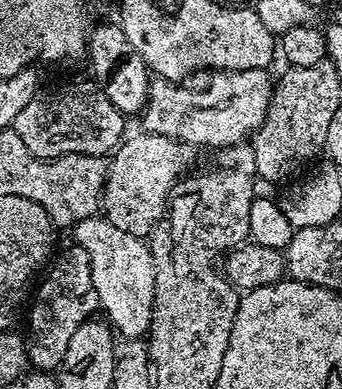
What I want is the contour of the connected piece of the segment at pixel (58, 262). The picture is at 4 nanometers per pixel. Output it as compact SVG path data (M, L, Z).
M72 245L69 251L58 255L51 260L47 268L48 276L39 280L41 283L36 291L36 304L28 315L26 359L31 366L33 363L36 366L33 368L40 373L52 373L59 368L74 329L93 318L100 306L90 273L90 261L84 250L78 245Z

